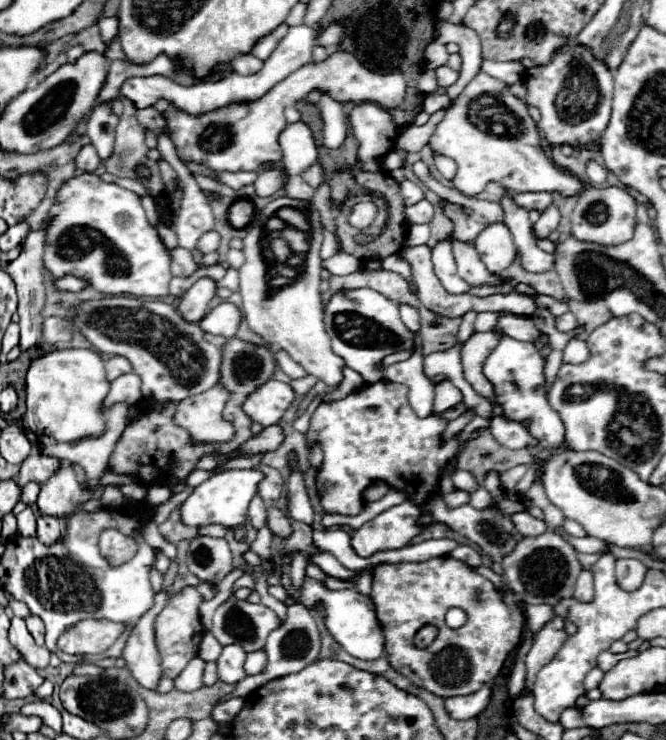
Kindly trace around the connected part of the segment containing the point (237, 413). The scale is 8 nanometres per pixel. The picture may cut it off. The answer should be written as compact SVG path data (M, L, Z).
M229 339L225 345L223 345L223 361L221 361L221 377L219 377L219 385L223 385L227 391L229 391L229 399L227 399L227 405L225 405L225 411L223 415L227 417L227 421L231 421L237 429L237 435L231 443L225 443L221 447L215 447L215 453L217 455L229 455L233 453L235 449L239 449L245 441L249 441L253 437L251 433L251 419L243 413L243 403L245 399L257 391L263 383L267 383L273 373L275 373L275 367L277 367L277 359L275 359L275 353L269 351L267 347L259 347L259 345L253 345L249 341L243 341L243 339Z

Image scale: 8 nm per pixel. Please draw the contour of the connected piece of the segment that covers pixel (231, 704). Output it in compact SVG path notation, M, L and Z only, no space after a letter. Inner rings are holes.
M239 697L229 699L229 701L223 701L223 703L219 703L219 705L213 707L213 711L211 711L211 719L217 721L217 723L221 723L221 721L231 723L231 721L237 717L237 713L241 711L243 705L245 705L245 701L239 699Z

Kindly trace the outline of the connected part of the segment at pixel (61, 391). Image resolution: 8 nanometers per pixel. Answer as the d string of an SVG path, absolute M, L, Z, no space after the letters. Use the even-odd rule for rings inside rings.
M59 349L37 357L27 373L27 413L25 425L35 435L47 435L55 441L77 441L101 437L107 429L101 405L109 393L109 381L105 379L105 365L93 349Z

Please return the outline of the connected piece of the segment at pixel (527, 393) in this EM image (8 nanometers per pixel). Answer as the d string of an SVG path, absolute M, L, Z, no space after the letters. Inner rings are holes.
M501 333L497 347L485 359L483 375L493 385L495 403L499 403L503 409L501 417L517 423L529 421L529 433L541 439L541 447L559 447L565 441L565 427L561 427L557 411L553 411L547 401L543 369L545 357L533 343L523 343Z

